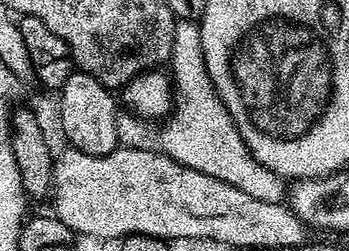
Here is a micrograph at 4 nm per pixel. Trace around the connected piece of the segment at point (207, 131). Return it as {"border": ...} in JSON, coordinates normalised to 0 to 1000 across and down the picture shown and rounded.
{"border":[[[507,80],[487,291],[510,398],[453,566],[467,610],[487,633],[556,665],[556,681],[579,681],[579,697],[613,697],[613,713],[636,713],[636,729],[659,729],[659,745],[682,745],[682,761],[728,777],[728,793],[751,793],[762,809],[811,805],[819,785],[817,709],[756,665],[705,586],[688,510],[596,295],[573,167],[573,104],[559,80]]]}

